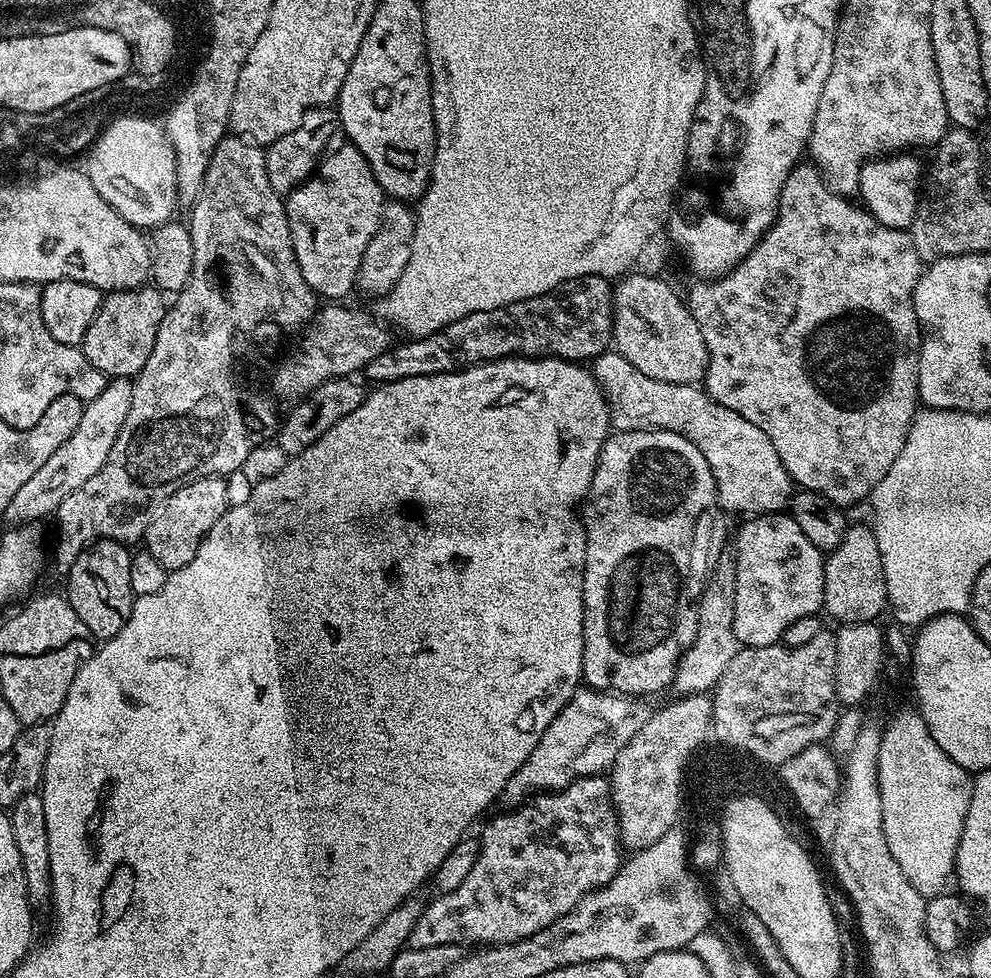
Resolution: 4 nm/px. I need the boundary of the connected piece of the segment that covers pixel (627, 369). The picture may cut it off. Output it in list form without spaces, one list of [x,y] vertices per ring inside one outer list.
[[[615,350],[606,351],[591,361],[590,371],[604,392],[608,422],[615,431],[637,432],[640,428],[671,430],[698,446],[702,458],[706,458],[706,466],[710,466],[710,474],[716,483],[716,498],[723,511],[725,508],[728,512],[748,512],[744,514],[776,514],[789,507],[794,485],[786,466],[782,466],[778,458],[778,452],[770,446],[770,438],[766,438],[754,422],[746,422],[742,414],[734,414],[734,410],[711,400],[703,387],[646,378],[642,370],[634,370],[634,366],[630,366],[630,362]]]

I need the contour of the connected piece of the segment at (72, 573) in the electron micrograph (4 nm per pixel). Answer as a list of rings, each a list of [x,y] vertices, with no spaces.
[[[98,540],[78,554],[72,569],[66,573],[70,607],[86,622],[86,630],[97,641],[114,638],[126,626],[132,613],[133,594],[130,590],[130,558],[132,552],[116,540]]]

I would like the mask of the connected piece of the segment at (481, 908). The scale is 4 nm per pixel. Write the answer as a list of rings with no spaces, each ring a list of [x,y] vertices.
[[[603,775],[583,776],[565,786],[557,788],[554,792],[547,794],[536,794],[524,801],[522,806],[513,807],[512,812],[504,812],[501,816],[496,816],[484,828],[484,836],[479,837],[480,853],[470,870],[466,874],[466,882],[458,886],[458,890],[450,890],[443,894],[437,895],[433,904],[429,903],[425,907],[422,918],[418,918],[418,926],[410,934],[408,944],[414,948],[422,946],[446,946],[447,944],[458,944],[461,946],[491,946],[494,944],[509,944],[515,940],[526,938],[530,934],[538,934],[538,930],[546,930],[550,922],[562,918],[562,914],[571,911],[573,907],[584,896],[590,894],[596,888],[603,887],[614,878],[622,863],[622,845],[620,843],[620,834],[616,826],[616,810],[612,807],[612,786]]]

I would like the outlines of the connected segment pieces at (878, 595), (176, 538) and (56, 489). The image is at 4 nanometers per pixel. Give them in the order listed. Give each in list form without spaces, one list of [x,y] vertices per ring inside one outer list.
[[[864,524],[845,527],[840,545],[827,553],[822,608],[840,624],[871,624],[879,621],[880,611],[888,608],[882,550],[878,550],[878,538],[869,525],[868,528]]]
[[[206,475],[198,478],[183,485],[176,493],[170,494],[170,498],[166,498],[166,502],[154,514],[150,526],[144,532],[143,547],[150,554],[154,554],[158,562],[162,562],[168,573],[176,572],[186,566],[186,562],[194,559],[202,538],[206,538],[214,522],[218,522],[218,518],[222,518],[222,514],[227,512],[229,507],[225,477]]]
[[[128,378],[109,379],[102,394],[85,403],[82,419],[74,429],[74,434],[70,434],[70,438],[66,438],[66,442],[62,442],[62,446],[58,446],[58,450],[50,454],[46,466],[38,469],[18,489],[18,494],[10,498],[10,506],[6,506],[2,514],[5,525],[19,526],[43,521],[43,516],[51,517],[58,506],[62,506],[62,502],[66,502],[70,494],[74,494],[74,490],[86,486],[86,482],[90,482],[90,478],[94,478],[94,474],[102,470],[106,458],[110,458],[110,450],[114,450],[114,442],[126,422],[126,414],[130,414],[130,402],[134,402],[132,386],[133,381]]]

